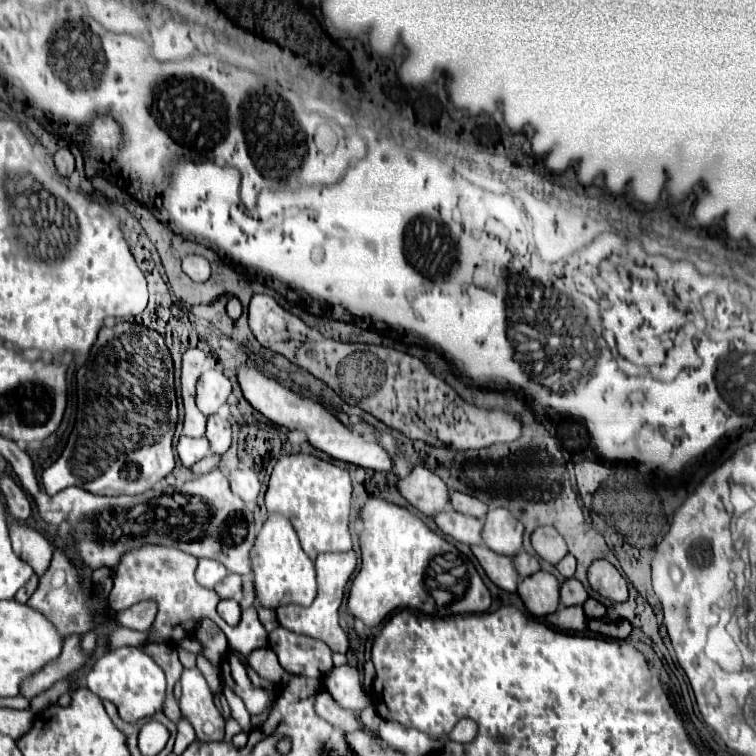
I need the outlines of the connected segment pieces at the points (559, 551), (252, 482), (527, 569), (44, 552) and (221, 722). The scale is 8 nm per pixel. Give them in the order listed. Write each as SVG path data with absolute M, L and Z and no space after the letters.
M541 526L531 534L531 544L535 552L549 564L559 564L567 554L567 544L553 526Z
M237 470L235 474L231 474L231 488L245 502L253 502L257 500L261 482L253 470Z
M521 550L521 552L513 558L513 562L515 562L515 568L517 568L517 572L519 572L521 578L527 578L527 576L531 576L531 574L535 574L535 572L541 570L537 558L531 556L531 554L527 554L525 550Z
M15 520L9 522L9 538L15 554L23 558L35 570L37 576L43 576L53 556L53 546L49 544L49 540L35 528Z
M185 668L181 674L181 714L191 722L199 740L221 740L225 734L225 718L213 702L213 692L209 690L203 674L197 668Z

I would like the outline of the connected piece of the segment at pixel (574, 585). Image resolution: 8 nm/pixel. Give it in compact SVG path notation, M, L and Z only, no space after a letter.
M569 578L563 586L561 586L561 602L563 606L577 606L577 604L585 604L589 598L585 586L575 580L575 578Z

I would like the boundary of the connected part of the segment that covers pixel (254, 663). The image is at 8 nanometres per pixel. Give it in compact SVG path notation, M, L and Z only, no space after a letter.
M257 648L249 654L249 664L251 668L261 676L261 678L271 678L275 684L283 684L291 678L289 672L285 672L281 668L281 664L277 662L277 656L271 648Z

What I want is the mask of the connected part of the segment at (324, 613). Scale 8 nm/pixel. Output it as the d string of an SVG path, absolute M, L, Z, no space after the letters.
M353 550L349 552L327 552L327 554L319 554L315 566L317 566L317 580L319 580L319 592L317 598L313 600L311 606L299 606L299 604L287 604L287 606L279 606L277 608L277 618L279 624L291 632L297 634L305 634L311 638L317 638L321 642L325 642L333 652L347 652L349 642L347 642L347 634L343 632L343 628L339 626L339 606L345 594L345 586L355 570L357 564L357 556Z

